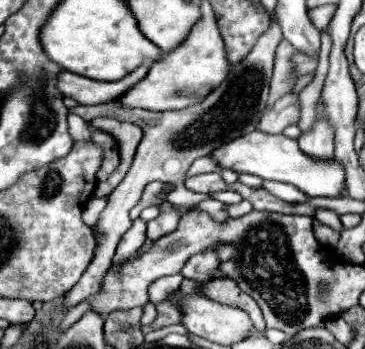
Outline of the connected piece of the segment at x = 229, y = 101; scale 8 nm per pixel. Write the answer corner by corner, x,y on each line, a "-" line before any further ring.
272,23
268,33
264,33
258,39
258,43
250,51
250,55
244,61
240,61
238,65
232,65
230,77
218,89
214,89
204,101
190,105
182,111
154,113
148,109
132,109
122,103
106,103
106,105
92,105
92,107
76,105
74,107
74,113
80,115
84,121
92,121
94,117
104,115
104,117
114,117
120,121
136,123
142,129
144,137
136,149
134,163
132,163
130,171
126,173
124,181
108,195
108,205
100,213
100,219
94,227
96,253
92,257
92,265
88,265
88,269
84,271
84,277
80,277
80,281
66,293
64,307
74,307
74,305
90,299
100,289
104,273
112,265
112,257
116,253
118,241
132,225
132,219
128,217
128,213
140,201
140,195
148,183
152,183
152,181
164,181
164,183
174,183
174,185
184,183
186,171
198,157
210,155
212,149
218,149
220,145
224,145
236,137
242,137
244,133
252,133
252,129
258,127
260,117
266,109
268,85
270,85
272,65
274,65
274,51
276,51
276,45
280,43
280,39
282,39
280,25

